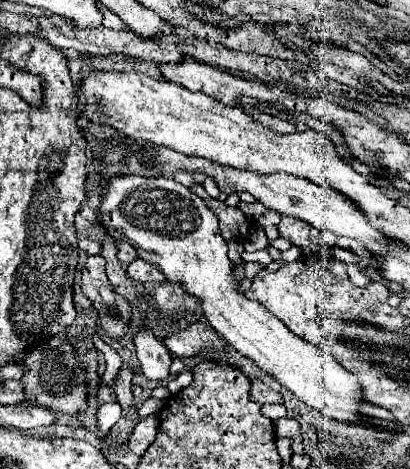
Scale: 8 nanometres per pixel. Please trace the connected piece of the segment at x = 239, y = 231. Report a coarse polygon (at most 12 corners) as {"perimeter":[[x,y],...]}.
{"perimeter":[[193,182],[191,192],[201,196],[217,214],[225,240],[245,238],[251,220],[219,198],[211,198],[203,184]]}

